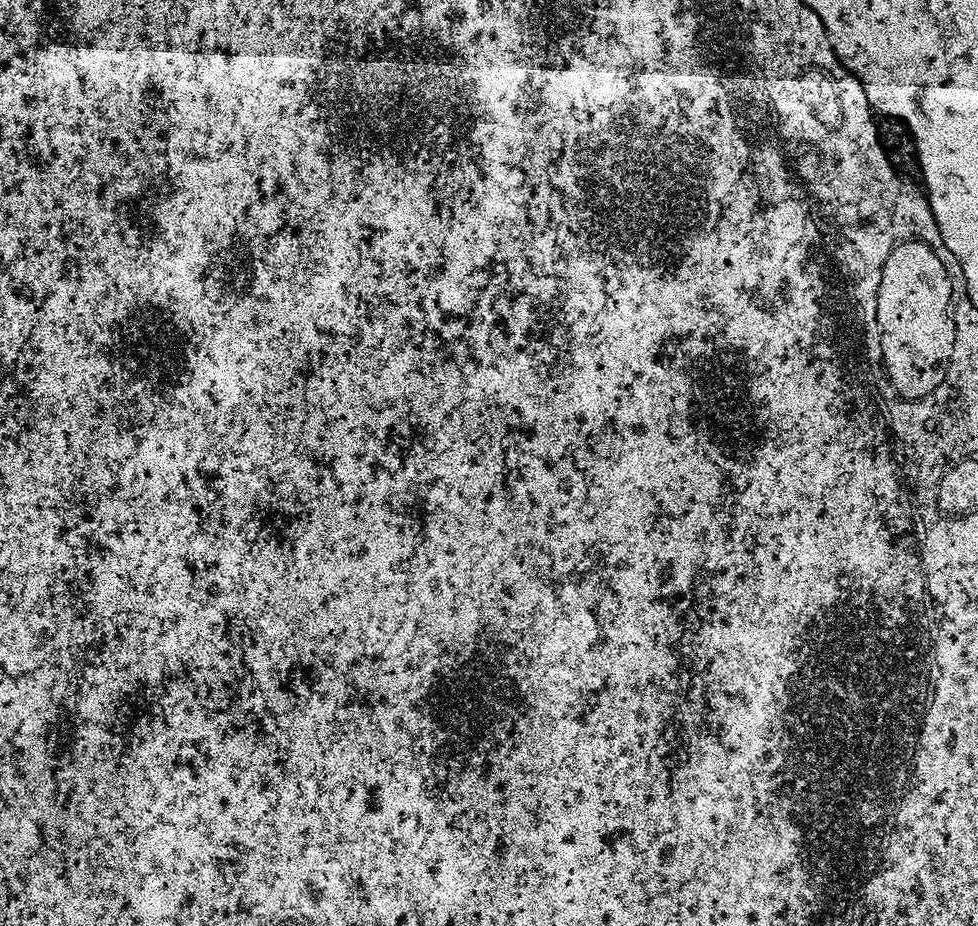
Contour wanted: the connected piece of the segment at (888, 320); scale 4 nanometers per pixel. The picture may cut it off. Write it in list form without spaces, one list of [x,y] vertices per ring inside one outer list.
[[[908,244],[908,248],[900,248],[896,256],[892,256],[892,264],[888,264],[888,276],[884,276],[884,300],[880,300],[880,324],[884,324],[884,352],[888,352],[888,368],[892,368],[892,380],[896,380],[896,388],[904,392],[904,396],[924,396],[924,392],[932,392],[940,380],[944,380],[944,368],[948,368],[948,356],[952,356],[952,320],[948,320],[948,276],[944,276],[944,268],[940,268],[940,260],[928,252],[928,248],[920,248],[920,244]]]

